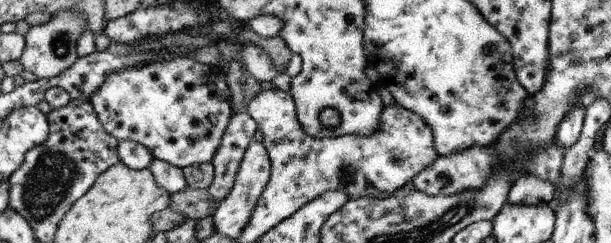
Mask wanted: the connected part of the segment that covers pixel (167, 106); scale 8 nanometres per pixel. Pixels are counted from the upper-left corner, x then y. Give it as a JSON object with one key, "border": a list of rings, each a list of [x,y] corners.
{"border":[[[175,57],[168,61],[157,59],[148,65],[131,67],[118,73],[111,73],[90,102],[99,120],[108,133],[118,141],[132,140],[145,145],[159,159],[184,169],[194,164],[212,163],[233,116],[231,91],[228,90],[224,72],[218,66],[200,64],[188,57]]]}

